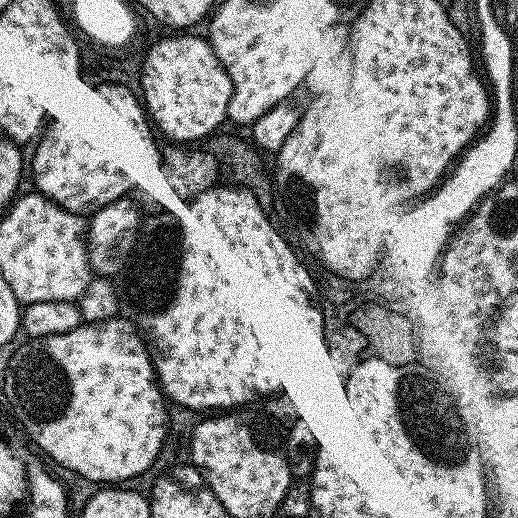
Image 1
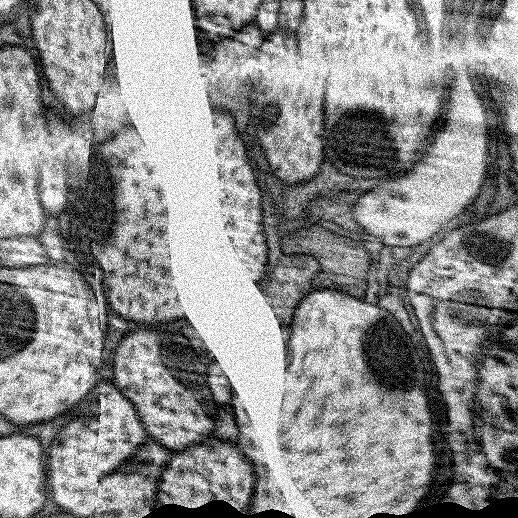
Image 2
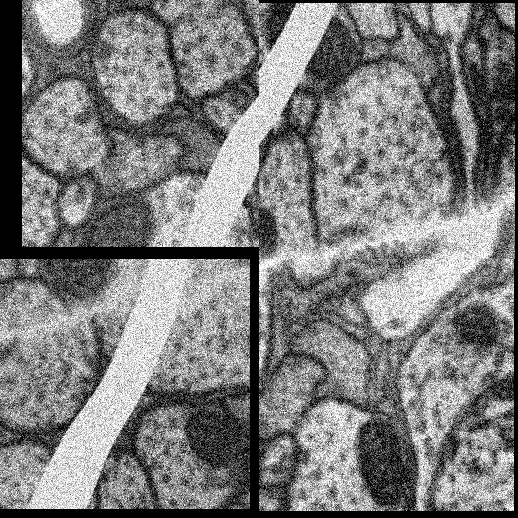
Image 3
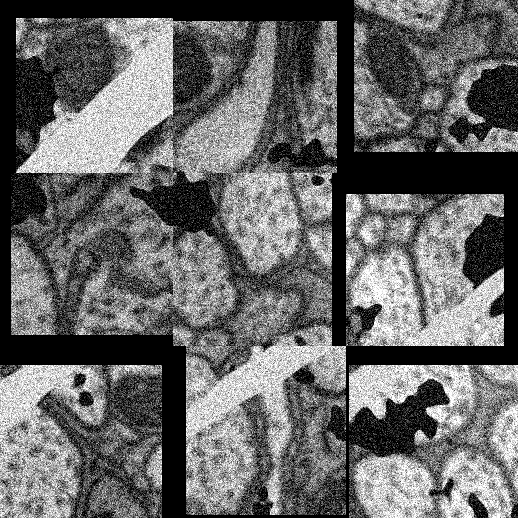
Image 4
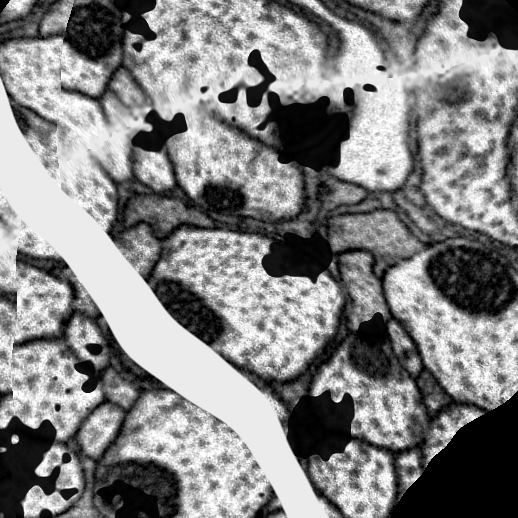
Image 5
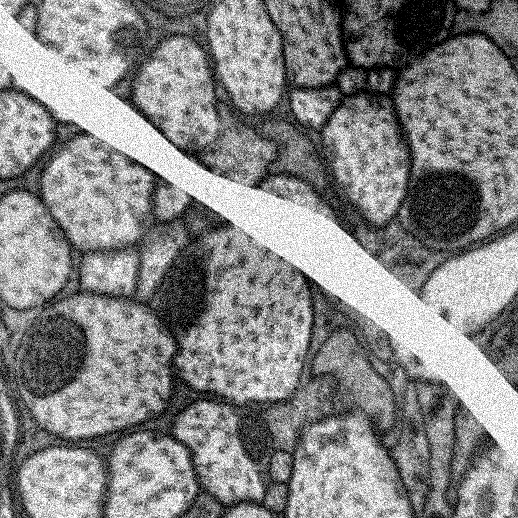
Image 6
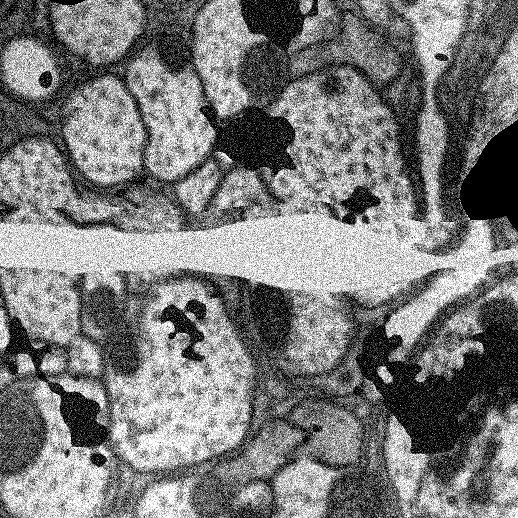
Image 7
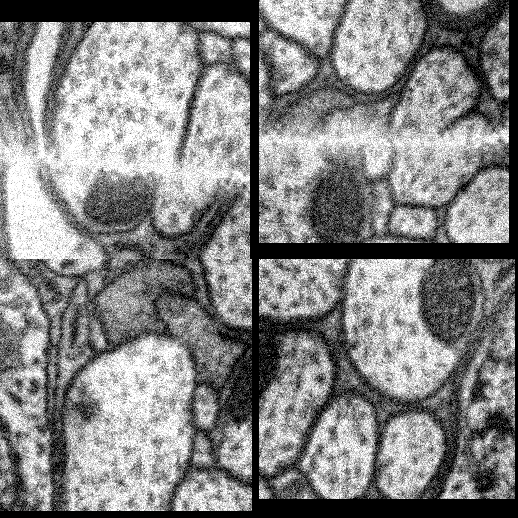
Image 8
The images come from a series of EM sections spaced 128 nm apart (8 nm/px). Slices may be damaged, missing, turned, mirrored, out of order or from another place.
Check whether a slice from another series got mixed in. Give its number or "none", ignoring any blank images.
none

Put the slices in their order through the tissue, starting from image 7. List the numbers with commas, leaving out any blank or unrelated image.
7, 1, 5, 3, 2, 8, 4, 6

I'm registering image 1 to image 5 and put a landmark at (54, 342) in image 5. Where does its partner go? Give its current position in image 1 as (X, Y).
(75, 212)

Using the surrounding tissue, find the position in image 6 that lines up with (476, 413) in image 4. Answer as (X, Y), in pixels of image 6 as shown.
(167, 413)

